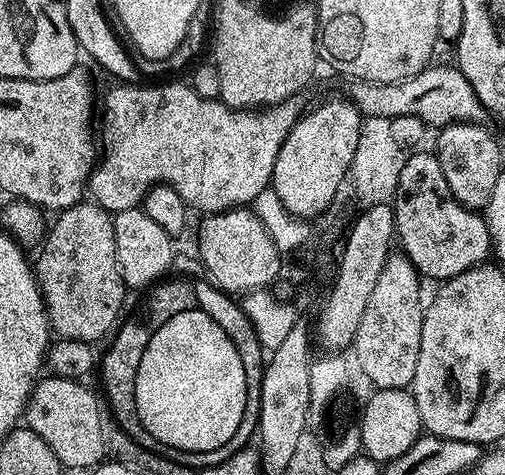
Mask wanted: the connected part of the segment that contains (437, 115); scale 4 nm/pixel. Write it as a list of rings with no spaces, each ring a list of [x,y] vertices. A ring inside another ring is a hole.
[[[430,65],[415,77],[405,80],[404,83],[357,81],[352,86],[347,95],[362,116],[370,115],[390,120],[404,115],[414,115],[433,129],[446,127],[449,123],[484,124],[487,119],[484,105],[479,101],[479,97],[475,97],[471,89],[471,81],[467,81],[467,77],[463,77],[463,73],[453,65],[449,67]]]

